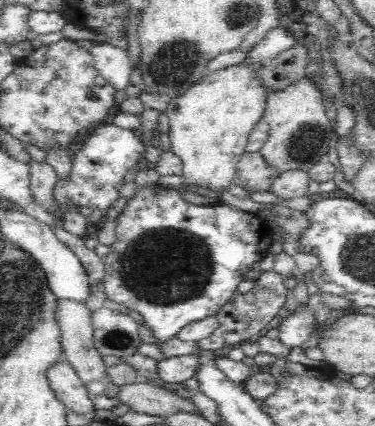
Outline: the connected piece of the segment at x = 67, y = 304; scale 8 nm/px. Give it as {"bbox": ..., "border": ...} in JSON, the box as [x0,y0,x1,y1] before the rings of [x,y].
{"bbox":[54,296,119,410],"border":[[[56,296],[54,300],[54,320],[60,329],[61,344],[65,350],[65,358],[78,370],[78,376],[87,388],[87,396],[91,400],[94,410],[109,410],[119,404],[118,388],[106,376],[106,367],[102,357],[96,354],[92,348],[92,326],[90,326],[90,310],[85,306],[84,301],[74,299],[61,299]]]}

